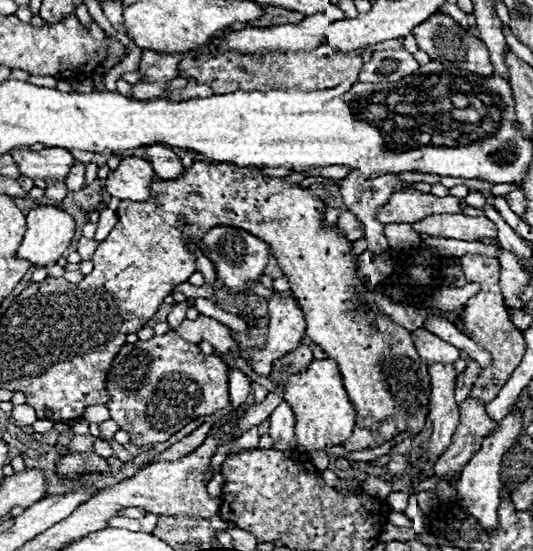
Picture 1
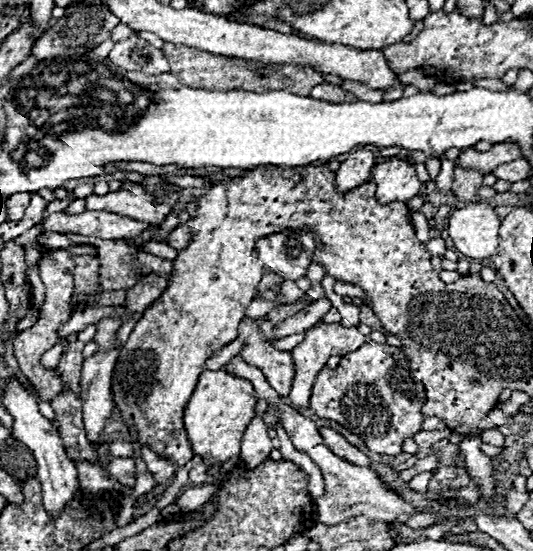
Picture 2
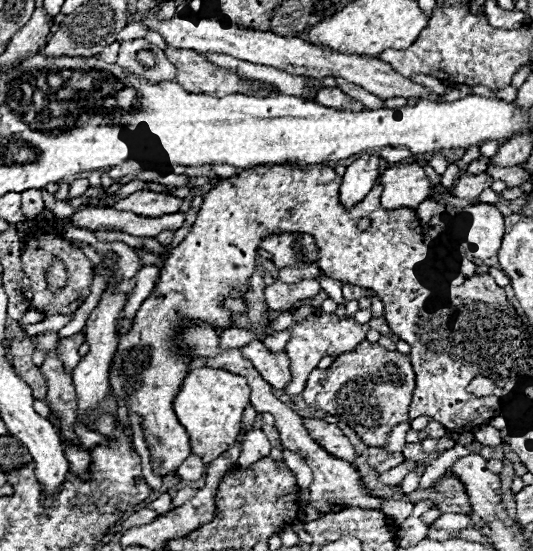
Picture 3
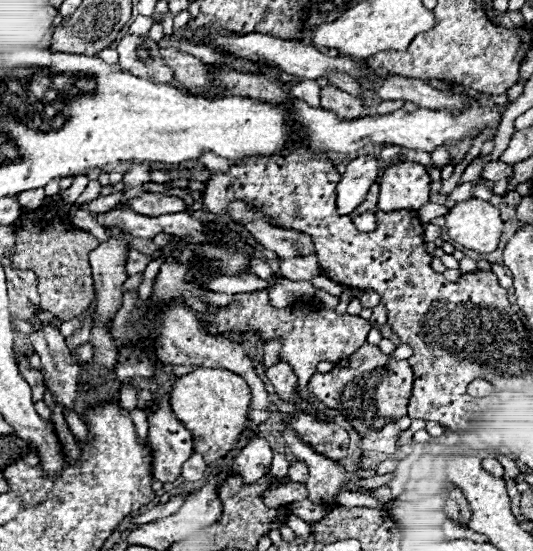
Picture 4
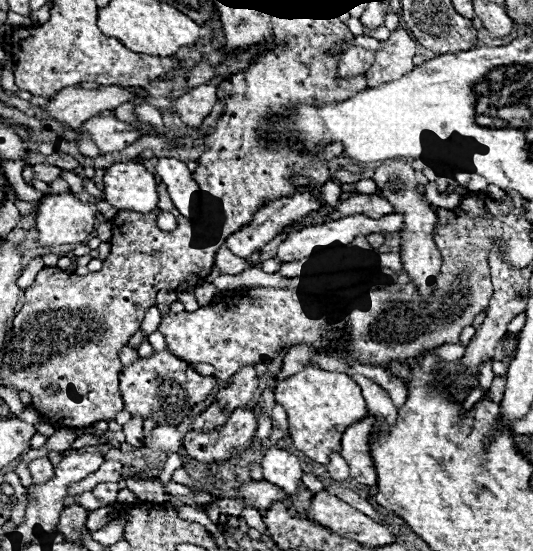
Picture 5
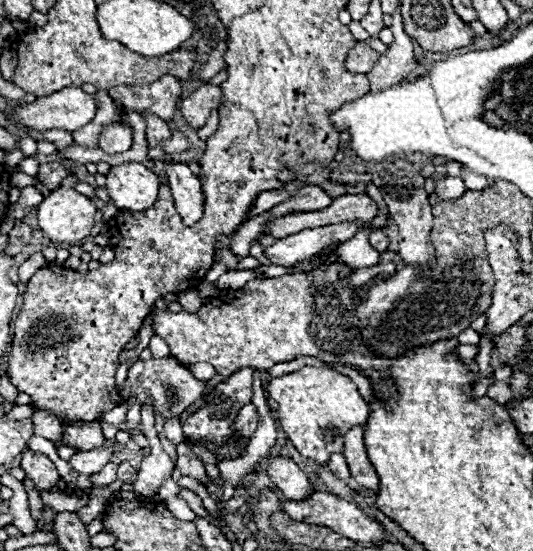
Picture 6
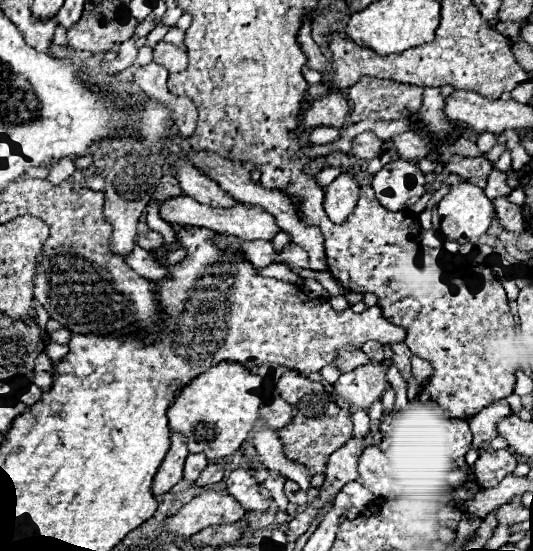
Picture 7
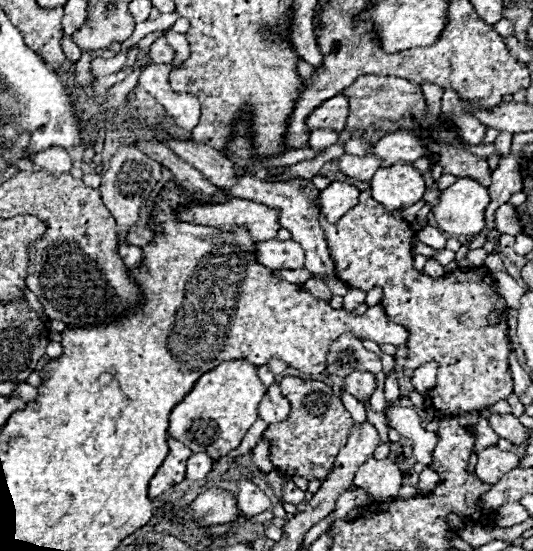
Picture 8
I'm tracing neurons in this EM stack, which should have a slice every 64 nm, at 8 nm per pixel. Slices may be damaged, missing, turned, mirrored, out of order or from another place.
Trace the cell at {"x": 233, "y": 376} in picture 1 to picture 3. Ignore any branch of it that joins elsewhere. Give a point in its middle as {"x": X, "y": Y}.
{"x": 323, "y": 335}

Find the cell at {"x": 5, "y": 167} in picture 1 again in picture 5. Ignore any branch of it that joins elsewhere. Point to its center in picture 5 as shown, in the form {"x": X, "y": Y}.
{"x": 45, "y": 173}

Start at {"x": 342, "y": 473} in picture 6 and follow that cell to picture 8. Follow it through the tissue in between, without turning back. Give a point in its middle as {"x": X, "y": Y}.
{"x": 199, "y": 466}

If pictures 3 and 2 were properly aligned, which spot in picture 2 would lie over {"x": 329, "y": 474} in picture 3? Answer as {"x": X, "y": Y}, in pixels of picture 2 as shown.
{"x": 336, "y": 478}

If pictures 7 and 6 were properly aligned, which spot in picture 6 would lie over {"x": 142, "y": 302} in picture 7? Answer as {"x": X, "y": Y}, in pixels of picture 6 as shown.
{"x": 390, "y": 302}

